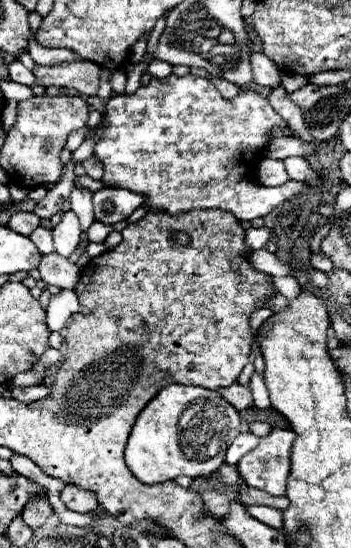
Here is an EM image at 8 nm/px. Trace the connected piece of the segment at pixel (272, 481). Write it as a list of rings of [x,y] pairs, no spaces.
[[[272,429],[270,435],[260,439],[260,445],[244,455],[238,463],[238,471],[242,479],[262,491],[268,491],[270,495],[286,495],[286,479],[290,475],[290,455],[292,455],[292,443],[296,439],[296,433],[290,429]]]

